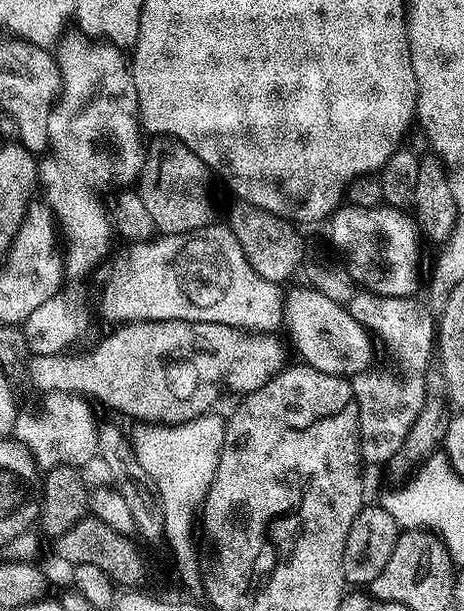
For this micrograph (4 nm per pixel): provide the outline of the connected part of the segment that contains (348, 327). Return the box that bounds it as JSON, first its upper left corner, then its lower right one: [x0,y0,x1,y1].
[283,286,373,378]

